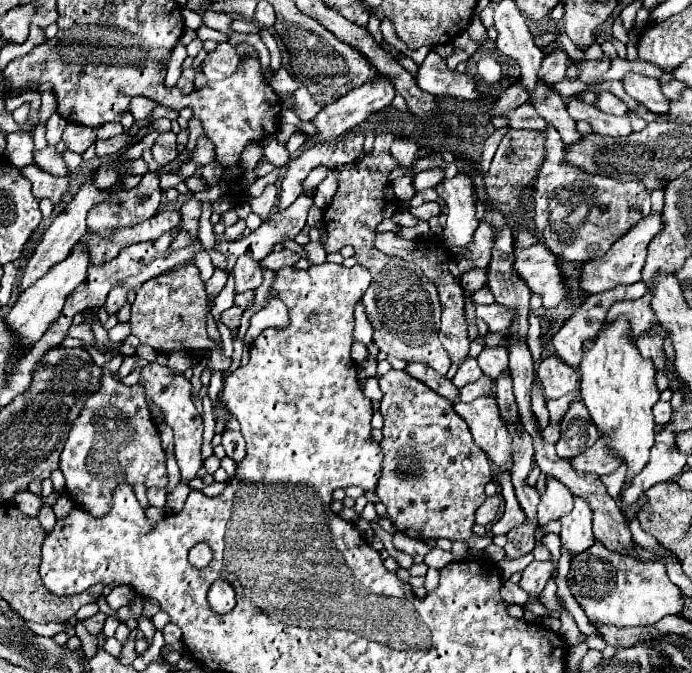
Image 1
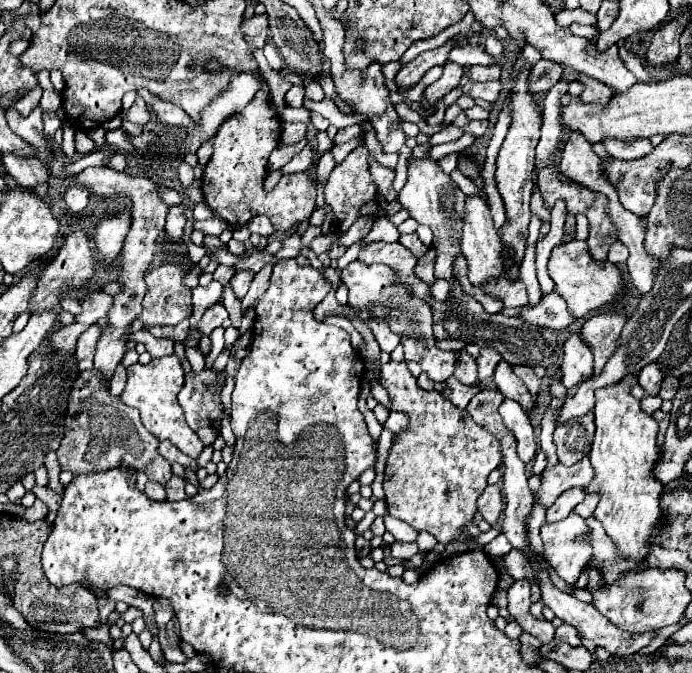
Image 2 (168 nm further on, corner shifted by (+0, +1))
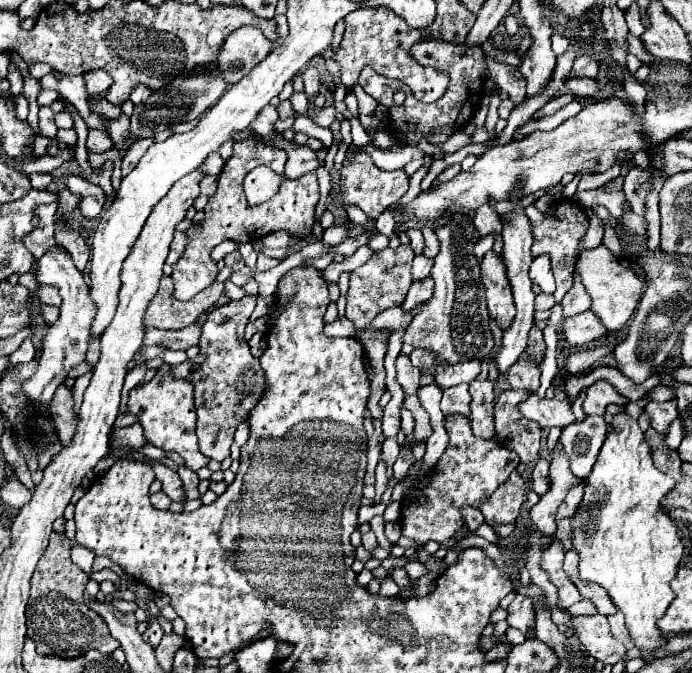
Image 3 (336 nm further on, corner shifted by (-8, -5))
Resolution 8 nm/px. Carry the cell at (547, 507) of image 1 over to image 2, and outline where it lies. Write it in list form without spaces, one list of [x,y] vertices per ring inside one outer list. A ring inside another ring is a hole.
[[[570,488],[566,492],[562,492],[556,502],[546,510],[546,518],[548,522],[558,522],[562,520],[564,516],[568,516],[576,504],[580,504],[584,500],[584,490],[582,488]]]

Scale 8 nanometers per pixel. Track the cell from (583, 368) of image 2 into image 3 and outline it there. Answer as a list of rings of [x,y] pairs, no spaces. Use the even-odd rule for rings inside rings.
[[[598,380],[598,382],[594,382],[592,386],[586,388],[586,400],[584,400],[582,408],[584,408],[584,414],[588,414],[588,416],[590,414],[602,416],[606,404],[622,404],[624,406],[626,402],[628,400],[624,396],[620,396],[610,382]]]

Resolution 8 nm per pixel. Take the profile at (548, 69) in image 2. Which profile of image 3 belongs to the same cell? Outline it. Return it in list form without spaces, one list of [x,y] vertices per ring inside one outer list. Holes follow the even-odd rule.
[[[582,54],[574,60],[574,66],[572,66],[572,72],[568,74],[570,76],[588,76],[588,78],[596,78],[598,74],[598,58],[596,56],[588,56],[588,54]]]

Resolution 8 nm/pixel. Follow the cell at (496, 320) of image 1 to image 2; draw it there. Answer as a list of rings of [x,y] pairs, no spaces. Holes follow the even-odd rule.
[[[554,290],[548,296],[544,296],[538,306],[534,306],[534,308],[524,306],[520,318],[524,318],[530,324],[552,328],[552,330],[566,330],[576,320],[570,314],[564,298],[560,294],[556,294]]]

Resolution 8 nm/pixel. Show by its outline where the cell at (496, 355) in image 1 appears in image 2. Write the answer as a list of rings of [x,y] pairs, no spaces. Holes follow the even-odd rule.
[[[504,360],[496,366],[494,382],[506,398],[512,398],[514,402],[518,402],[528,414],[536,408],[536,398],[530,394],[530,390],[524,386],[524,382],[512,372],[512,366],[508,366]]]

